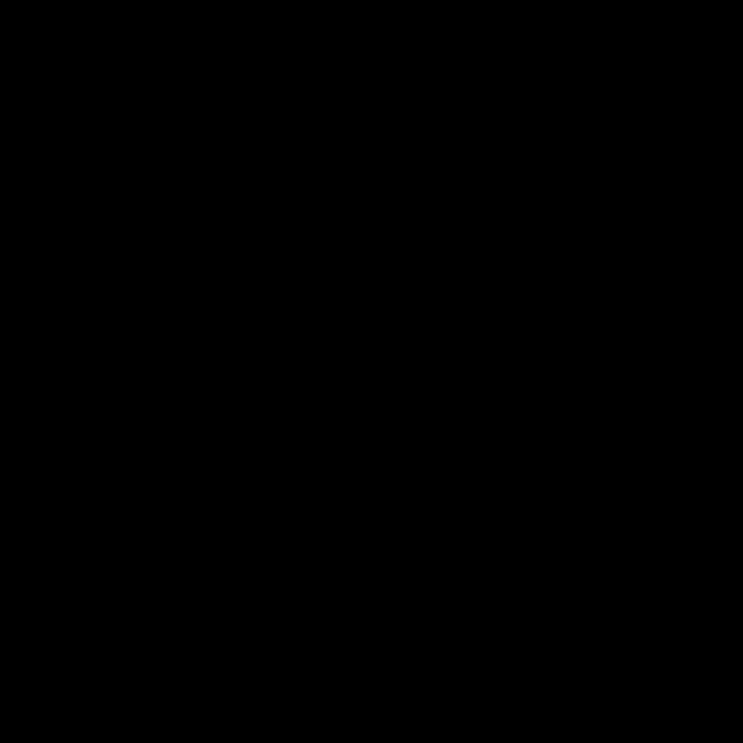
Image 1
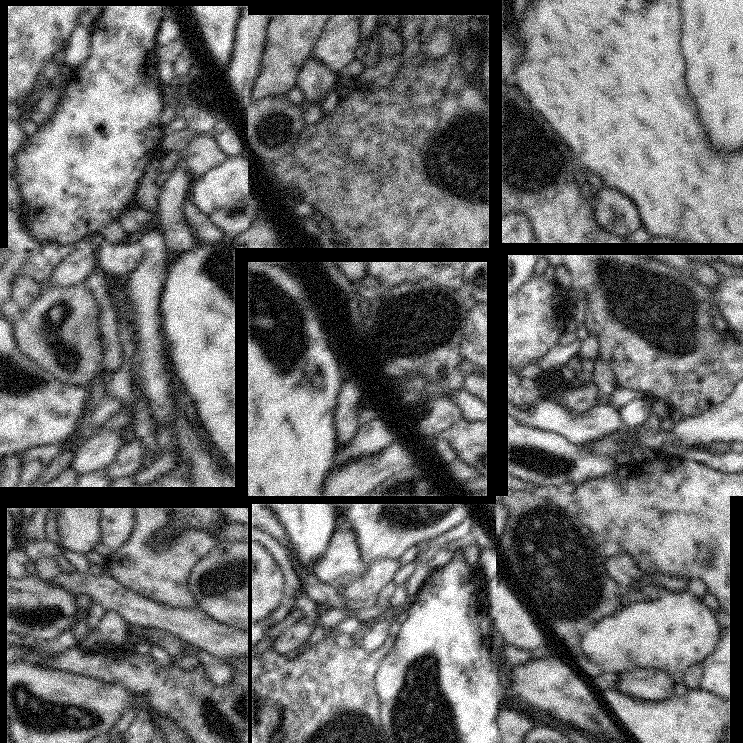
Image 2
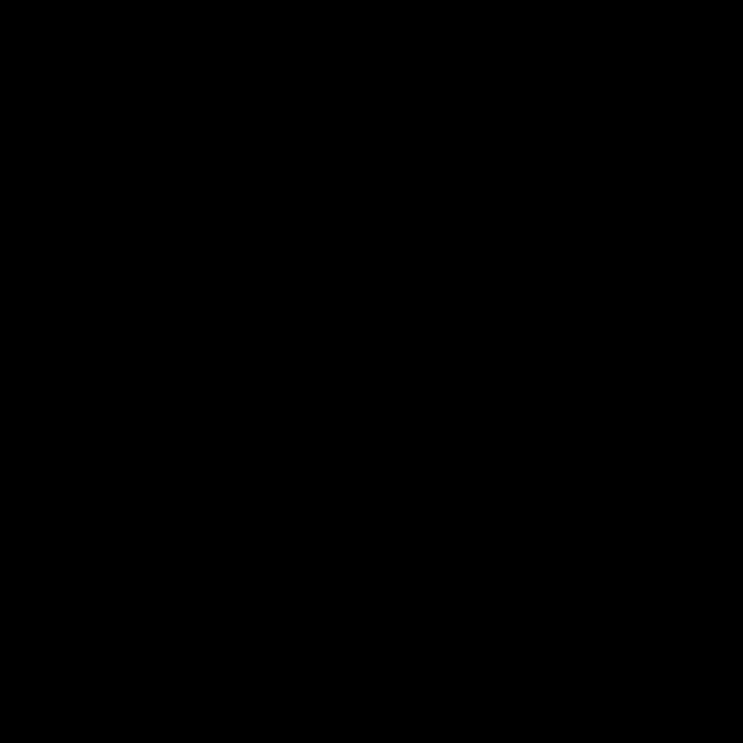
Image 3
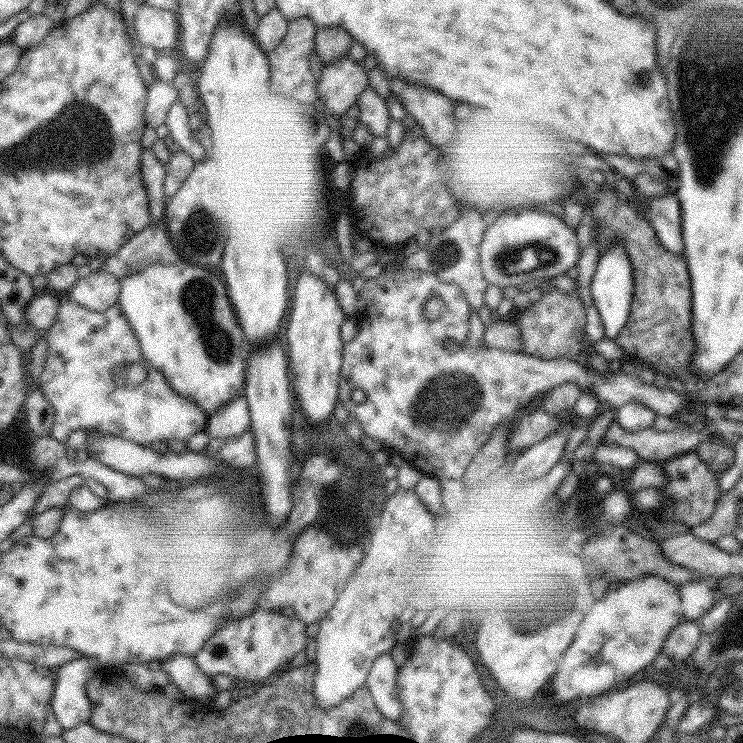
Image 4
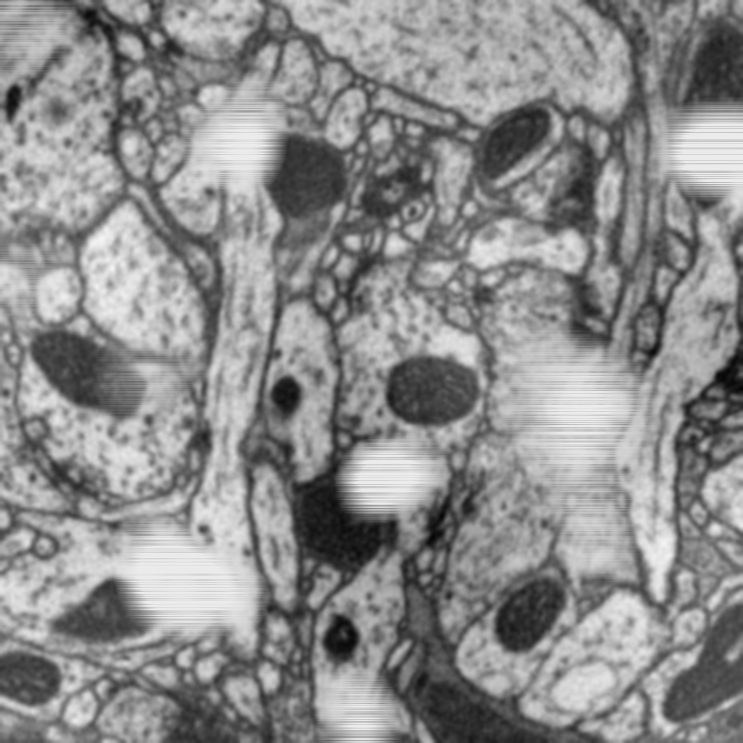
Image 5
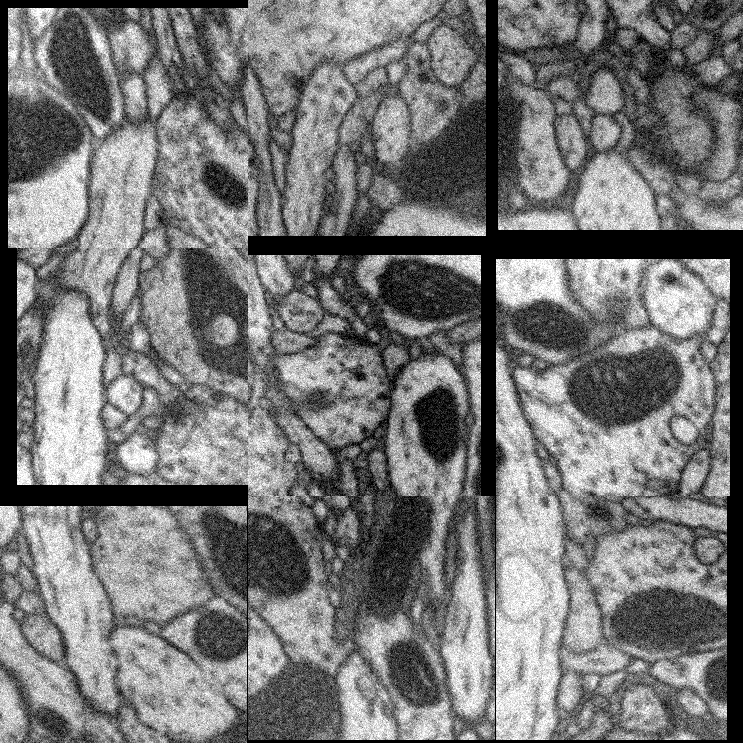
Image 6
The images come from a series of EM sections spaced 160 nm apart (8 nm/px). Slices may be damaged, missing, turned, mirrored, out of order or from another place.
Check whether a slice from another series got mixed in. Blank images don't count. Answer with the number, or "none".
none

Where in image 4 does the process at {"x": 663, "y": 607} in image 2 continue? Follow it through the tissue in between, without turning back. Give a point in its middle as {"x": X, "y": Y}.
{"x": 624, "y": 633}

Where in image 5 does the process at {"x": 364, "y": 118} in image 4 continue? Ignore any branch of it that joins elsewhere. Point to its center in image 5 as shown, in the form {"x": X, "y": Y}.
{"x": 381, "y": 132}

